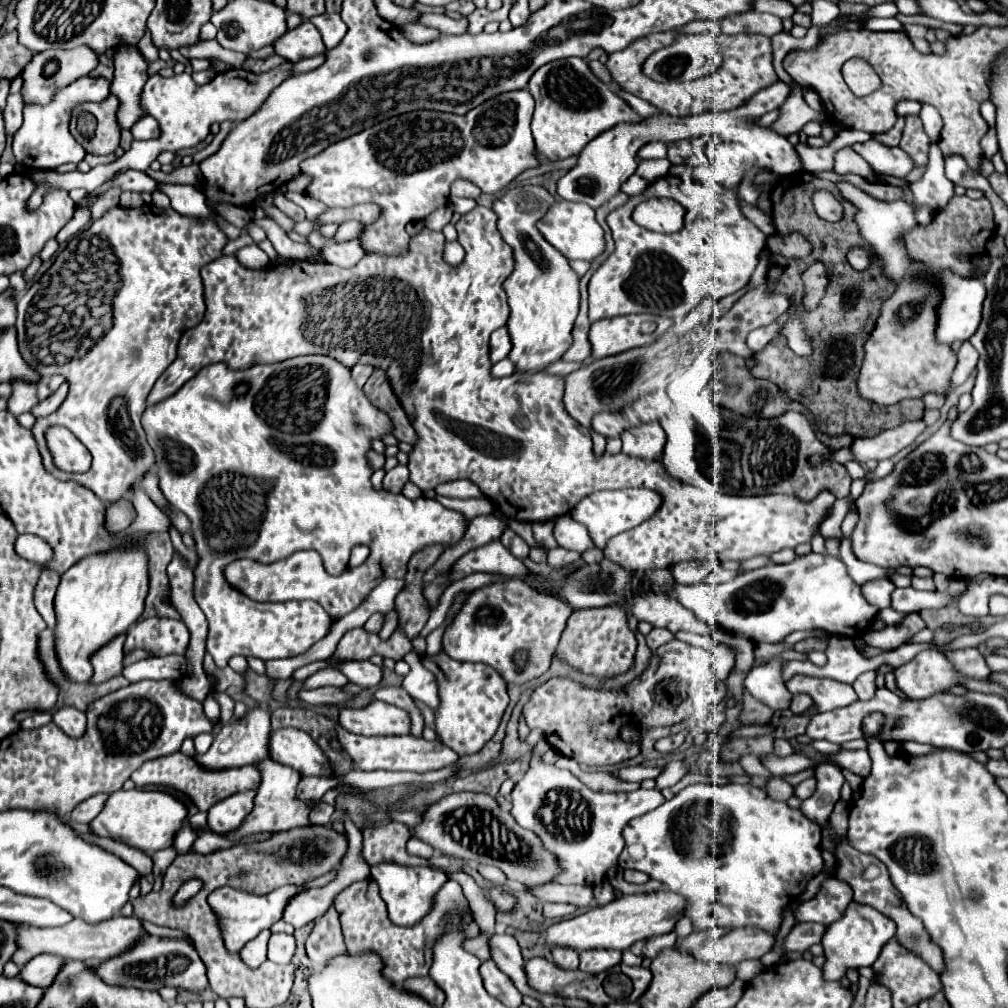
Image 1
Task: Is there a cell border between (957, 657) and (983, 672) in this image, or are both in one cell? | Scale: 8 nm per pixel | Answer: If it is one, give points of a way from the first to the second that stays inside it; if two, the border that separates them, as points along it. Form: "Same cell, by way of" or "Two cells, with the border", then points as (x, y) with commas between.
Same cell, by way of (969, 668)

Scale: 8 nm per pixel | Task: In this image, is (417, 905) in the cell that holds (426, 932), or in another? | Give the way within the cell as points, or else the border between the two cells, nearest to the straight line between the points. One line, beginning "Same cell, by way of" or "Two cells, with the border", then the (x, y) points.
Two cells, with the border (394, 922), (404, 927), (417, 924), (429, 912), (434, 893), (437, 893), (439, 888)

